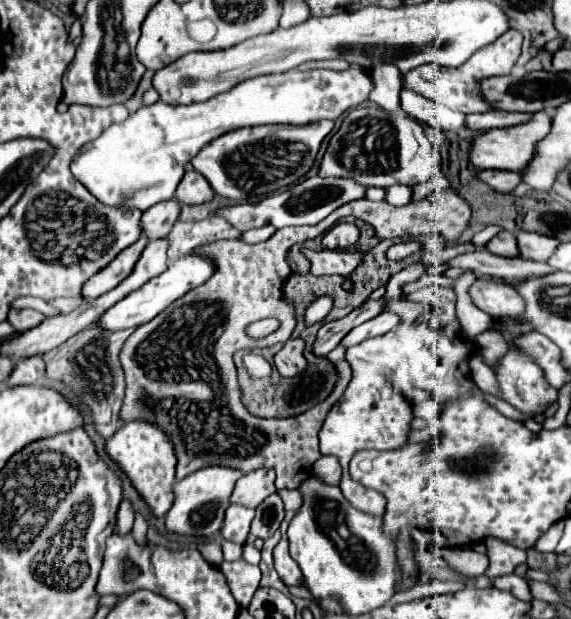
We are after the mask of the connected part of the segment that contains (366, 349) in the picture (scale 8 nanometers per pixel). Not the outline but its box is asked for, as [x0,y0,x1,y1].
[319,295,466,517]

